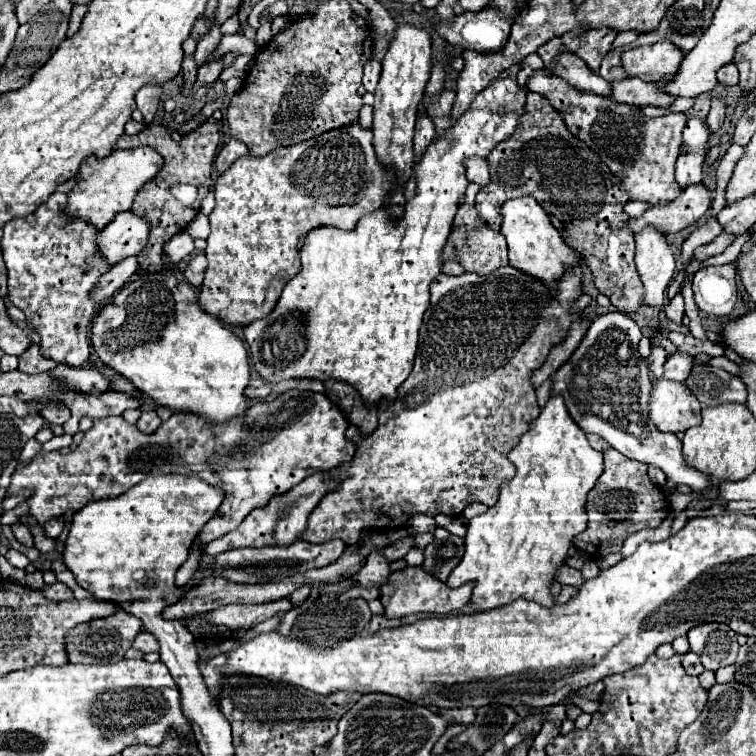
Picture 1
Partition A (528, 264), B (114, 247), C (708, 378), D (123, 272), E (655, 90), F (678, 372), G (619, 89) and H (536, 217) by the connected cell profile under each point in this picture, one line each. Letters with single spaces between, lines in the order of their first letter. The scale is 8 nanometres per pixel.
A H
B
C
D
E G
F

